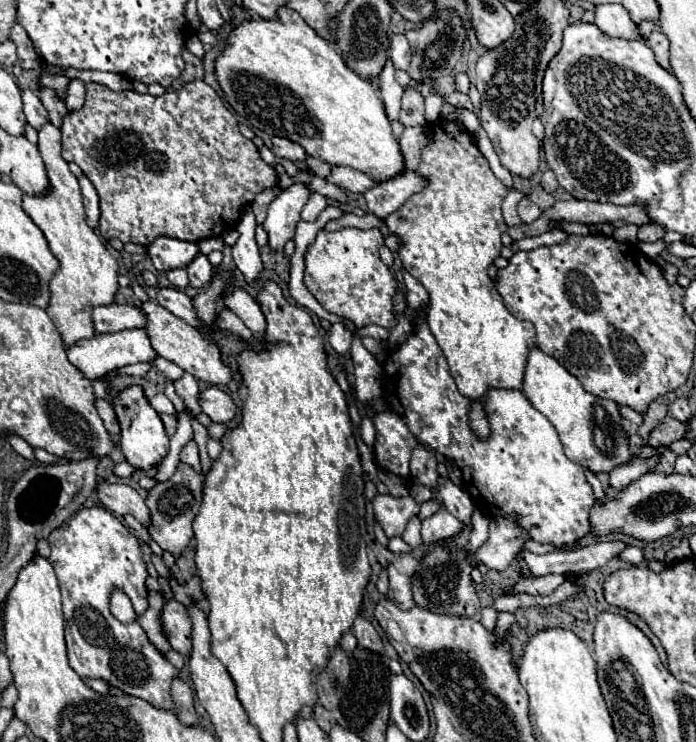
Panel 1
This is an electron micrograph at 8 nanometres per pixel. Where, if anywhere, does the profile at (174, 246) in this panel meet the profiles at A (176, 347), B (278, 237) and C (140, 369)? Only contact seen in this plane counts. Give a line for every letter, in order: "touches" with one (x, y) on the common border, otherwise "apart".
A: apart
B: apart
C: apart

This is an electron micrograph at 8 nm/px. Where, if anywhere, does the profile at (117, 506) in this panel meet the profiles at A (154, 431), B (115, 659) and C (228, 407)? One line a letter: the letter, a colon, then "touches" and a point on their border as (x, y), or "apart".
A: apart
B: touches (110, 511)
C: apart

